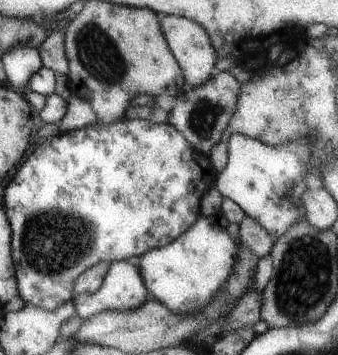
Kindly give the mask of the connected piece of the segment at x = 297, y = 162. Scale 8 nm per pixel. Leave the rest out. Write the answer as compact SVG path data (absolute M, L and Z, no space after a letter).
M234 134L229 139L229 161L228 165L217 174L215 186L223 197L230 197L241 209L245 211L246 216L252 216L259 224L267 229L267 232L274 240L278 239L283 233L288 231L290 226L296 222L304 220L305 207L301 197L308 188L304 180L305 165L304 161L309 161L311 148L309 145L315 136L308 136L302 140L291 140L283 143L281 146L269 146L256 138L242 134Z

